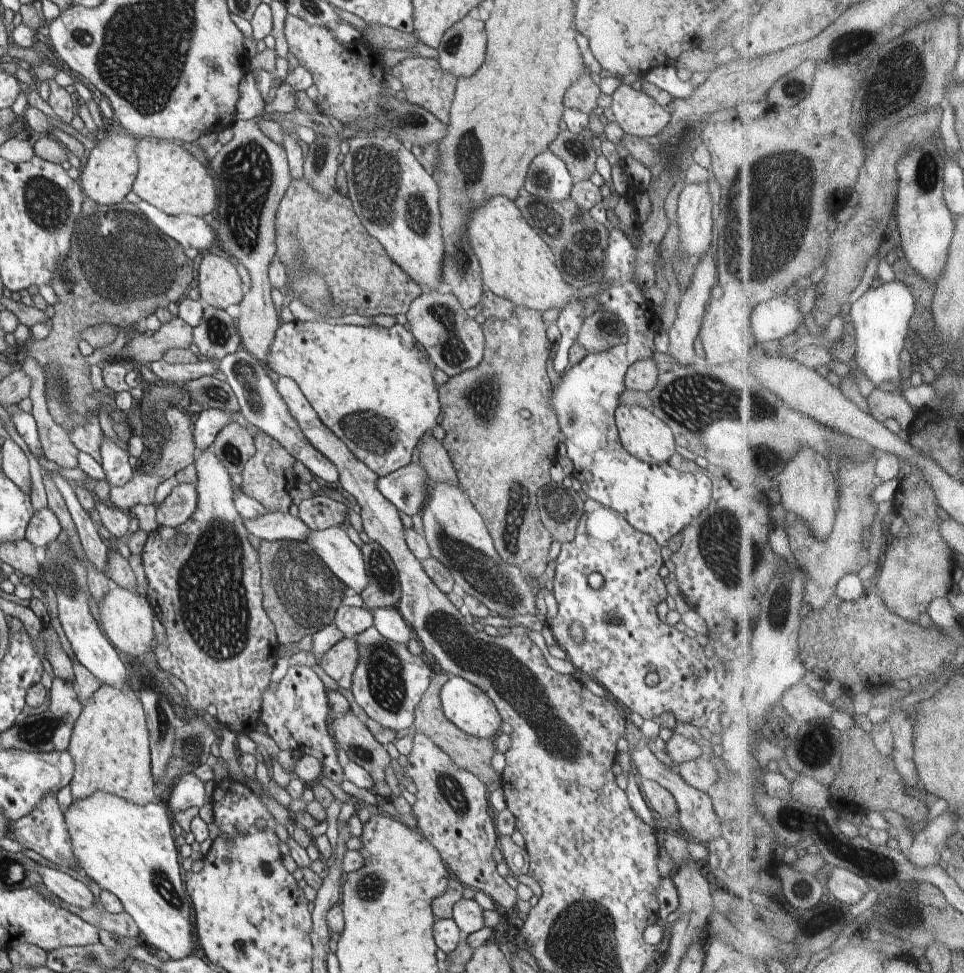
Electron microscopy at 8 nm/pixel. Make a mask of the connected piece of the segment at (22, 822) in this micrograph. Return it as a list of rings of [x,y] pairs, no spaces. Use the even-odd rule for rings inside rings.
[[[46,793],[45,797],[31,810],[31,813],[24,815],[17,821],[12,821],[8,838],[21,842],[26,848],[34,850],[44,858],[58,864],[58,866],[74,866],[77,860],[72,854],[71,838],[65,823],[63,813],[56,801],[54,793]]]

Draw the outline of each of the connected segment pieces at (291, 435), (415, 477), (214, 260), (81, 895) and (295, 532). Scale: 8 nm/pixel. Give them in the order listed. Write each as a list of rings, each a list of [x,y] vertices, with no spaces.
[[[243,348],[215,363],[207,363],[203,375],[212,376],[212,373],[217,370],[226,374],[227,383],[238,399],[239,411],[250,424],[254,424],[260,431],[279,442],[290,456],[293,456],[295,460],[300,460],[308,470],[311,470],[313,476],[318,476],[321,483],[332,482],[334,484],[339,481],[339,472],[336,467],[306,438],[298,421],[292,416],[288,405],[280,396],[275,379],[271,372],[266,370],[264,363]]]
[[[419,461],[408,463],[396,472],[379,477],[378,490],[400,512],[414,516],[420,514],[430,494],[431,480]]]
[[[220,251],[206,252],[199,264],[200,301],[217,309],[239,304],[245,288],[232,258]]]
[[[41,866],[42,885],[61,901],[68,903],[72,907],[90,909],[94,906],[94,894],[84,882],[72,878],[68,874]]]
[[[270,513],[255,519],[245,519],[246,528],[260,540],[267,541],[306,541],[311,528],[290,513]]]

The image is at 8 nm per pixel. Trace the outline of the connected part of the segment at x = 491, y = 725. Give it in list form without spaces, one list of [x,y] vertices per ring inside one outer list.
[[[456,675],[450,676],[439,692],[439,699],[446,718],[464,733],[489,739],[495,739],[500,734],[498,727],[503,720],[494,701],[483,690],[466,679]]]

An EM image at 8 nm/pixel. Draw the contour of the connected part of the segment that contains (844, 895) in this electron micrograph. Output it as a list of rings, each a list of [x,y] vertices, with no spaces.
[[[844,868],[833,869],[829,887],[840,901],[850,904],[862,902],[873,889],[863,876]]]

